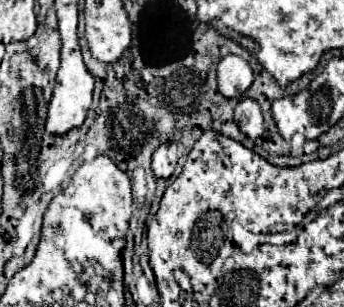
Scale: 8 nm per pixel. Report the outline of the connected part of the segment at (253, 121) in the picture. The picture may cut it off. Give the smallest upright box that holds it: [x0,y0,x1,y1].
[235,98,263,140]

